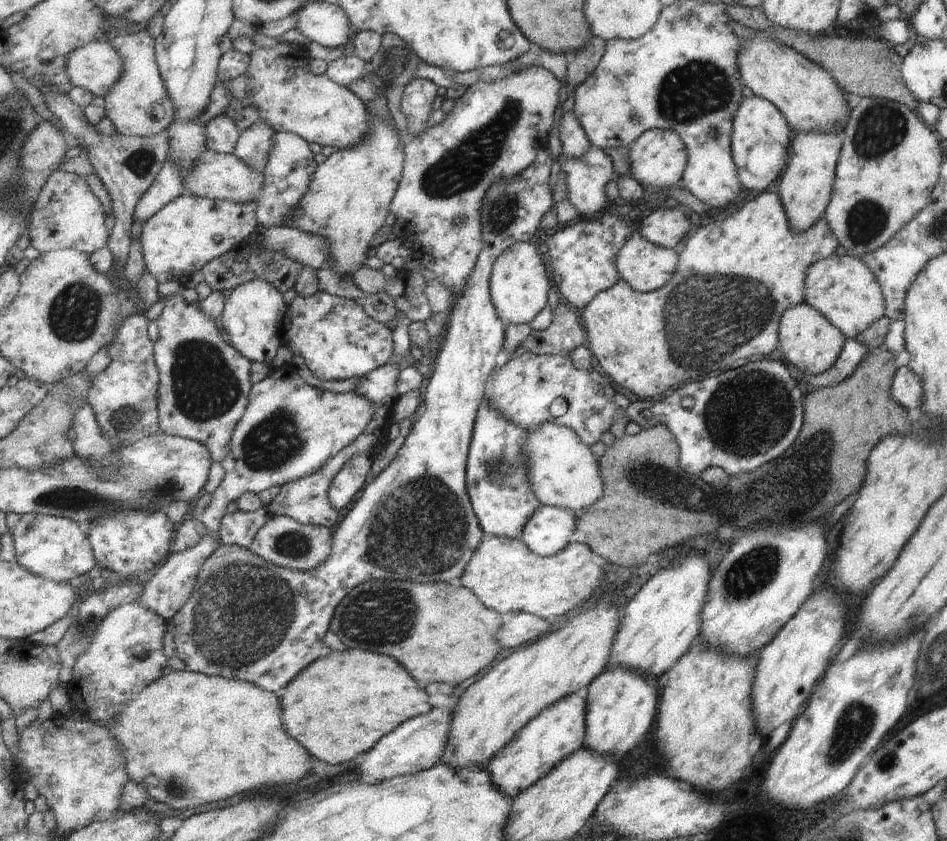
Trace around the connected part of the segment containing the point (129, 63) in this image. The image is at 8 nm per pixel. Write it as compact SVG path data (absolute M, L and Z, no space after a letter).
M108 16L105 20L107 32L117 32L117 36L109 42L123 58L123 74L117 84L105 96L106 113L117 127L121 135L150 137L161 134L168 129L175 118L175 104L172 103L164 77L160 73L157 62L156 39L147 30L143 32L129 32L123 24L121 16Z

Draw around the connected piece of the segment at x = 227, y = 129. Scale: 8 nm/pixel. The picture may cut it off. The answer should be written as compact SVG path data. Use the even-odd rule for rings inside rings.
M221 114L207 124L206 148L213 152L233 154L241 133L233 117Z

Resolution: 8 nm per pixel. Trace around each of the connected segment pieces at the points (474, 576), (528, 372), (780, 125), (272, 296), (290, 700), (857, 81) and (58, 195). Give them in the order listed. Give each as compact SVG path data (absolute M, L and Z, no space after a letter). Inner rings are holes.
M486 533L485 540L481 542L479 550L473 554L469 566L465 568L463 578L458 582L470 588L487 608L492 608L502 616L510 613L531 613L544 619L564 618L571 610L579 610L587 603L594 601L593 593L604 582L605 572L601 565L591 560L593 548L589 544L571 543L561 554L550 557L541 557L531 549L523 539L503 538L491 533Z
M526 351L500 368L494 380L485 397L503 418L529 431L539 430L545 422L560 424L572 428L589 446L601 441L603 433L609 432L611 424L627 413L632 403L601 372L575 368L569 353L543 355Z
M755 95L741 100L733 115L731 146L733 164L743 188L758 192L773 188L787 164L787 148L792 135L785 118L771 102Z
M250 280L232 290L225 301L222 324L231 342L243 356L253 363L270 363L285 345L289 329L290 305L284 294L266 280Z
M364 650L331 651L329 656L319 658L309 668L305 668L281 697L285 730L304 744L310 754L329 764L351 764L359 754L372 750L384 736L397 730L401 724L411 718L429 714L433 706L429 704L429 694L424 685L419 683L404 665L390 656Z
M726 6L725 14L731 20L739 22L739 24L743 24L747 28L770 34L777 41L792 48L807 60L815 62L817 66L821 66L835 80L835 84L839 88L852 94L856 99L860 97L889 99L905 104L907 108L915 111L917 99L909 92L901 78L902 58L895 53L892 46L881 42L881 39L870 40L857 37L855 40L849 40L847 37L837 38L833 36L825 36L825 38L819 36L817 38L817 36L805 34L805 32L795 32L795 30L789 30L789 28L775 26L765 18L765 14L763 14L763 10L760 7Z
M58 170L49 176L33 211L33 218L27 228L31 236L31 246L40 253L48 253L59 249L77 249L85 254L95 254L107 248L110 233L101 200L89 188L83 175Z

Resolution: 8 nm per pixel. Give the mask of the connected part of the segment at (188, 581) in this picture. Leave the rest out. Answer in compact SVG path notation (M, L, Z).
M206 532L195 547L180 553L174 552L160 567L157 566L155 575L145 584L143 594L138 601L145 608L153 610L155 614L160 614L165 620L173 619L175 614L187 604L187 599L195 588L196 576L201 572L205 561L218 549L220 543L220 538L213 538Z

